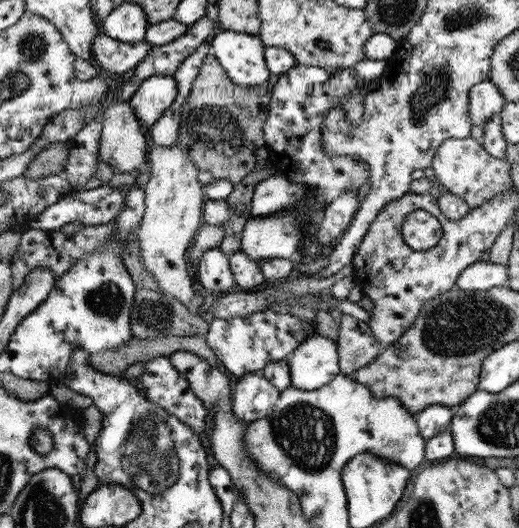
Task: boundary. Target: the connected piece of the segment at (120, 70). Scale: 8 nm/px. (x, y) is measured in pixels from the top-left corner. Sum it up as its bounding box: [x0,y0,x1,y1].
[92,32,152,77]

